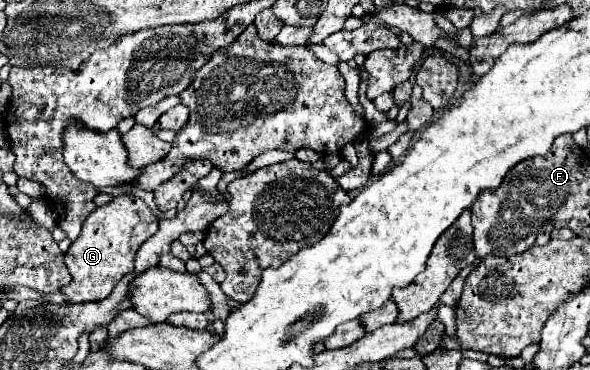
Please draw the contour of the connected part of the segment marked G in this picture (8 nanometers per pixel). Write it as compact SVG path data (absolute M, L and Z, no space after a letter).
M119 194L109 204L95 208L83 224L79 238L71 244L65 254L65 264L73 276L71 284L61 288L67 302L97 302L111 294L115 284L133 272L133 262L139 246L157 232L157 216L151 208L135 196Z

